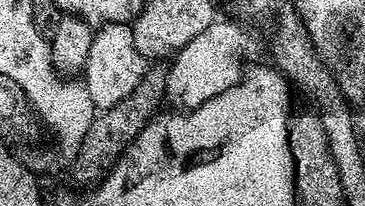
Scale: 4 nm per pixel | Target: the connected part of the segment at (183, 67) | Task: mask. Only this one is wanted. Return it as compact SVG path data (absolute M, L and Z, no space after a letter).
M223 18L217 19L210 28L175 53L174 62L168 66L165 99L176 105L173 107L192 109L221 95L240 82L244 75L242 64L253 50L254 40L244 27Z

